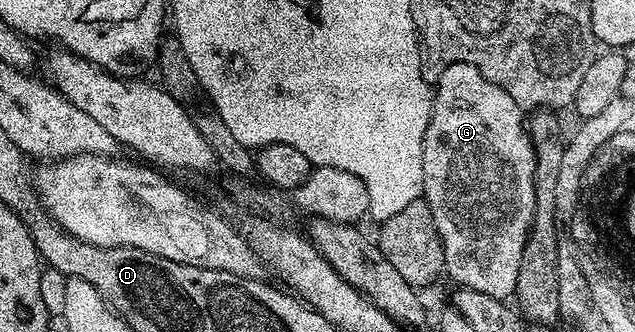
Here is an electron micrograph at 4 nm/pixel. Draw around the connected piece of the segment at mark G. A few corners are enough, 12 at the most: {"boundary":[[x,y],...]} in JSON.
{"boundary":[[434,86],[421,197],[456,286],[510,298],[535,214],[524,110]]}

